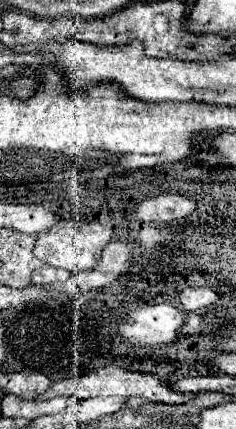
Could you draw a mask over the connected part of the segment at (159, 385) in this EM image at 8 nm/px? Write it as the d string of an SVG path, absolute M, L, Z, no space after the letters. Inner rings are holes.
M103 366L95 372L89 372L79 378L67 378L55 382L45 394L39 394L39 400L53 398L53 396L73 396L73 398L93 398L93 396L121 396L121 398L145 398L149 402L165 402L165 404L183 404L189 400L187 394L171 394L167 386L153 374L143 374L143 372L131 372L119 366Z

